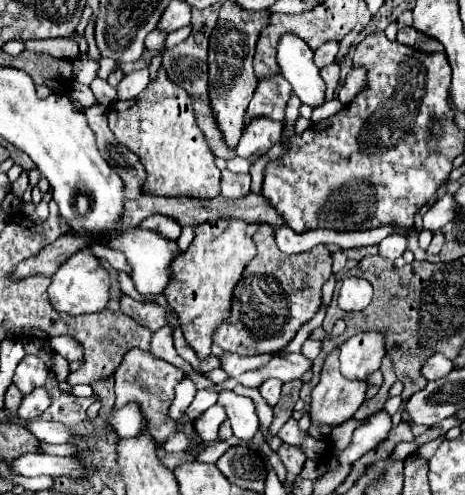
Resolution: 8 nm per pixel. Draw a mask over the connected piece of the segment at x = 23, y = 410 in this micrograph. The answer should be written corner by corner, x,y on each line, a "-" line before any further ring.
40,387
40,389
34,389
32,393
28,393
28,395
22,397
20,407
16,409
16,417
18,417
18,419
32,421
32,419
36,419
38,415
42,415
48,405
50,405
48,393
46,393
42,387

